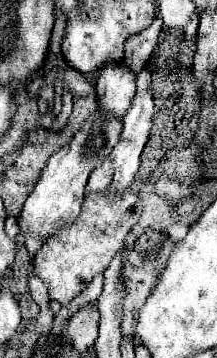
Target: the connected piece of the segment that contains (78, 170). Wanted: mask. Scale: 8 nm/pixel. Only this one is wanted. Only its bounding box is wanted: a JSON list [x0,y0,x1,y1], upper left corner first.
[18,110,122,238]

